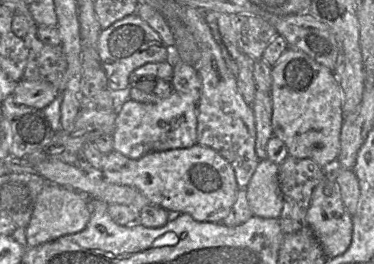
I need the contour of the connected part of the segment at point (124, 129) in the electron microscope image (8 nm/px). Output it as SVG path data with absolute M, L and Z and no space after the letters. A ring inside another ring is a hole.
M174 90L159 102L141 103L127 98L120 101L112 138L113 150L131 159L150 152L189 148L197 144L197 103Z

